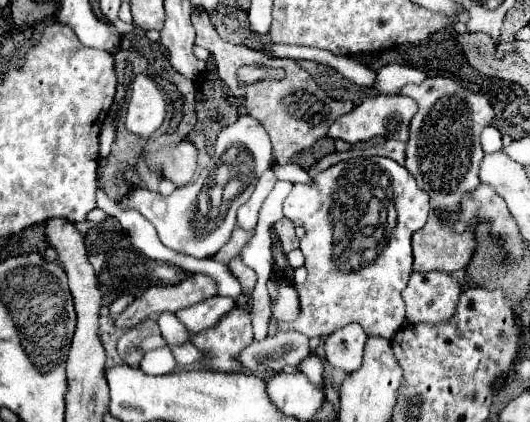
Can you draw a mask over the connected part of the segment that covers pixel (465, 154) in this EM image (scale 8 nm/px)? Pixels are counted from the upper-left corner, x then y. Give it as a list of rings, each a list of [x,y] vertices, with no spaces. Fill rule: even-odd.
[[[427,77],[419,85],[405,85],[401,93],[419,103],[419,111],[411,121],[405,167],[417,179],[417,185],[431,197],[429,221],[413,235],[413,271],[453,273],[463,269],[475,251],[473,229],[451,233],[451,225],[457,221],[461,193],[469,193],[469,189],[479,185],[479,163],[485,155],[479,135],[493,123],[495,113],[485,95],[473,93],[447,77]]]

